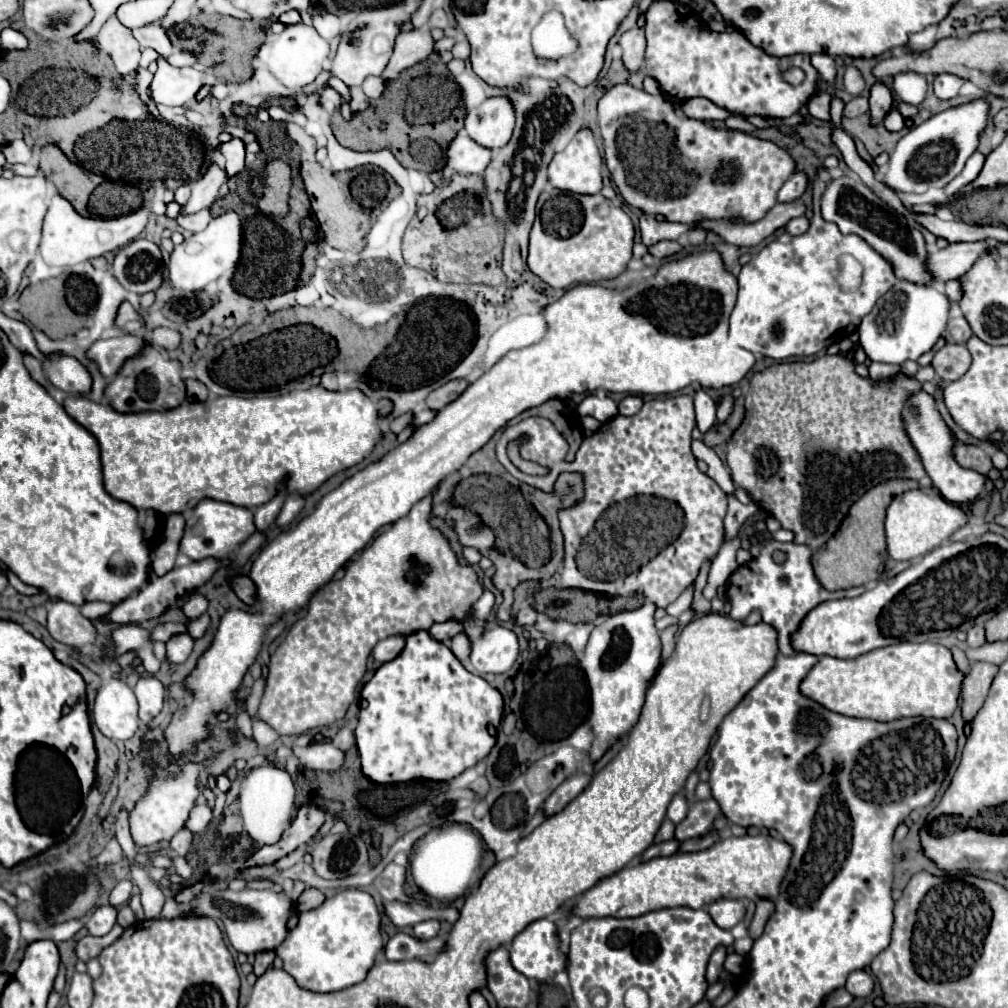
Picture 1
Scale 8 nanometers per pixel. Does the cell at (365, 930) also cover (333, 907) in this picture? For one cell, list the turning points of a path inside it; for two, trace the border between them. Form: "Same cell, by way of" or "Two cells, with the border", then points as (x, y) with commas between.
Same cell, by way of (352, 920)

